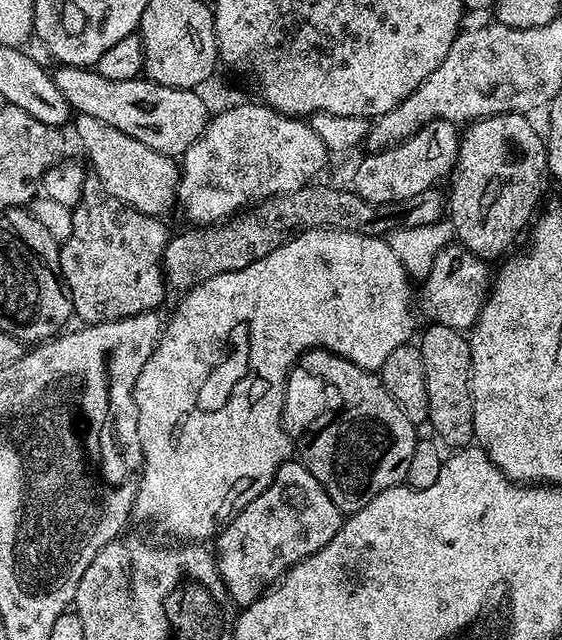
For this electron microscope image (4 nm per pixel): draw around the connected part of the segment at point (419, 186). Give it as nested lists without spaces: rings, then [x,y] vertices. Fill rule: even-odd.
[[[436,119],[431,123],[424,124],[414,135],[408,137],[402,143],[389,147],[385,151],[367,154],[367,159],[362,159],[358,163],[358,168],[354,171],[354,183],[352,189],[364,201],[375,205],[380,203],[399,203],[408,197],[416,197],[416,193],[424,193],[433,188],[433,183],[438,183],[447,178],[454,170],[454,163],[458,160],[458,140],[460,131],[455,124],[448,120]]]

